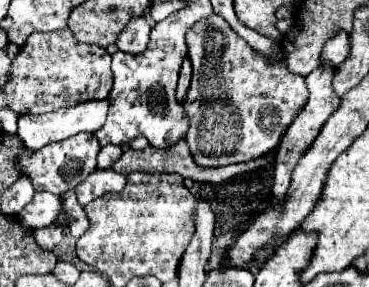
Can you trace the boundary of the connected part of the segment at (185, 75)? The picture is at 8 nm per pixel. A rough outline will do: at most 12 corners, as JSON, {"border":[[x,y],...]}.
{"border":[[185,58],[179,74],[177,100],[185,98],[191,82],[191,62]]}

